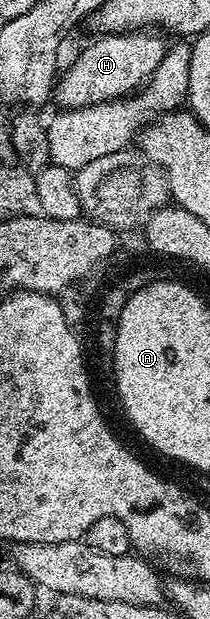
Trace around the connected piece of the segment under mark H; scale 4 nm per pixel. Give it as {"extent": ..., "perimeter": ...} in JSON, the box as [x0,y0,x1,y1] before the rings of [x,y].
{"extent":[55,31,165,111],"perimeter":[[[138,31],[136,33],[106,33],[93,42],[70,63],[55,81],[55,101],[65,111],[81,111],[86,107],[96,107],[104,101],[124,99],[140,90],[150,80],[149,77],[165,61],[165,41],[160,32]]]}

